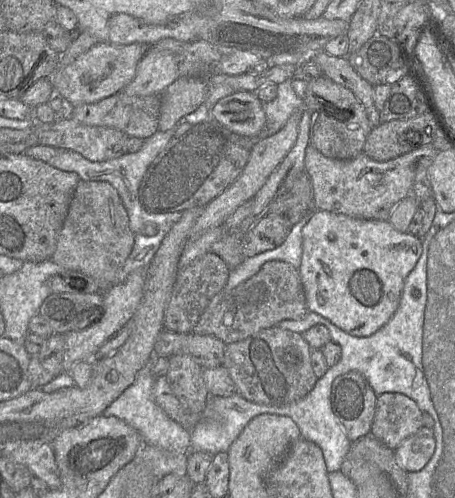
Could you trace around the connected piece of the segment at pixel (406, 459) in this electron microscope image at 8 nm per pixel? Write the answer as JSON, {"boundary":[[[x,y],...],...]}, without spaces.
{"boundary":[[[422,426],[394,449],[394,456],[405,472],[416,472],[429,462],[434,450],[434,432],[431,428]]]}

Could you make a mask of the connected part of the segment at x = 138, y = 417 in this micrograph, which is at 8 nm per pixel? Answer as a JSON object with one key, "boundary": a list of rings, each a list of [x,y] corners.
{"boundary":[[[153,355],[148,363],[139,370],[133,384],[109,405],[103,415],[125,421],[140,434],[144,444],[173,454],[188,453],[190,451],[190,431],[171,419],[153,400],[152,389],[155,380],[151,374],[151,367],[154,359]]]}

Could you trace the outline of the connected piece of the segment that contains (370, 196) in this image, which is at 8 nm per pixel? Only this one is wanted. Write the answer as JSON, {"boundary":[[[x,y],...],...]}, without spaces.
{"boundary":[[[309,144],[305,173],[312,185],[313,208],[368,220],[388,220],[396,204],[412,195],[417,172],[426,171],[439,153],[431,144],[388,161],[378,162],[360,153],[351,160],[331,159]]]}

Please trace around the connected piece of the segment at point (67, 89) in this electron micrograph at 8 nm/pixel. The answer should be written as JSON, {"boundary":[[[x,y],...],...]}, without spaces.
{"boundary":[[[98,42],[88,51],[78,56],[64,68],[57,69],[50,77],[55,95],[64,99],[69,108],[81,104],[96,103],[124,89],[135,76],[138,63],[149,46],[141,43],[118,45]]]}

